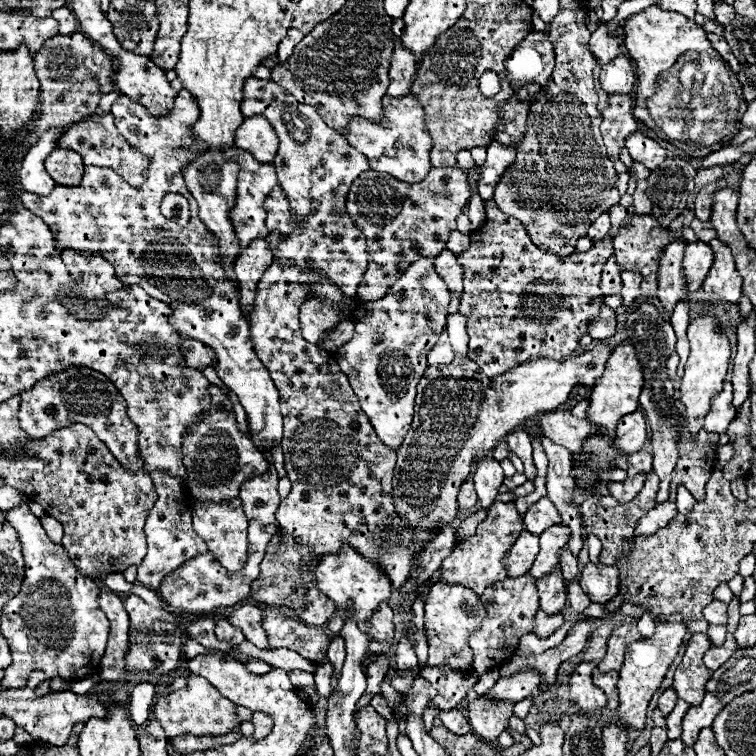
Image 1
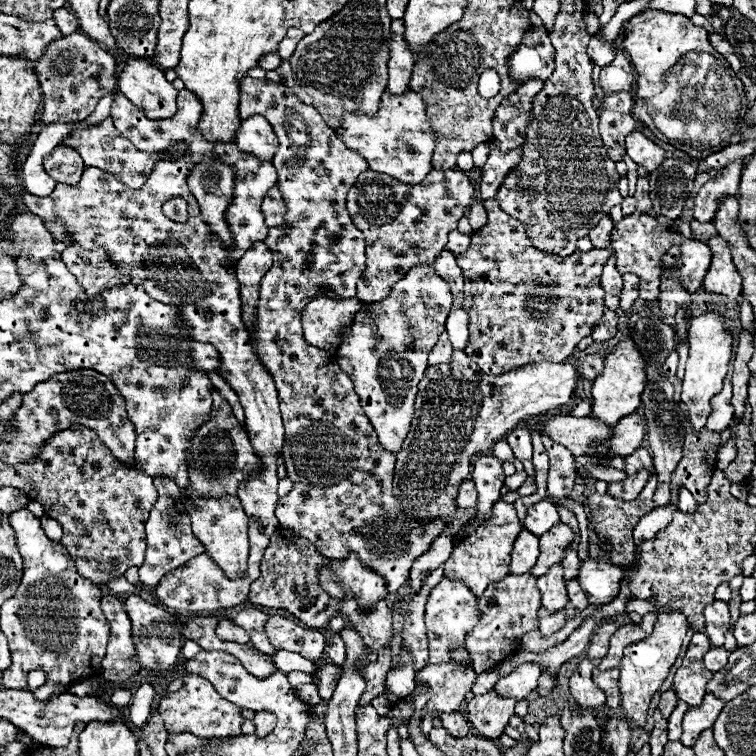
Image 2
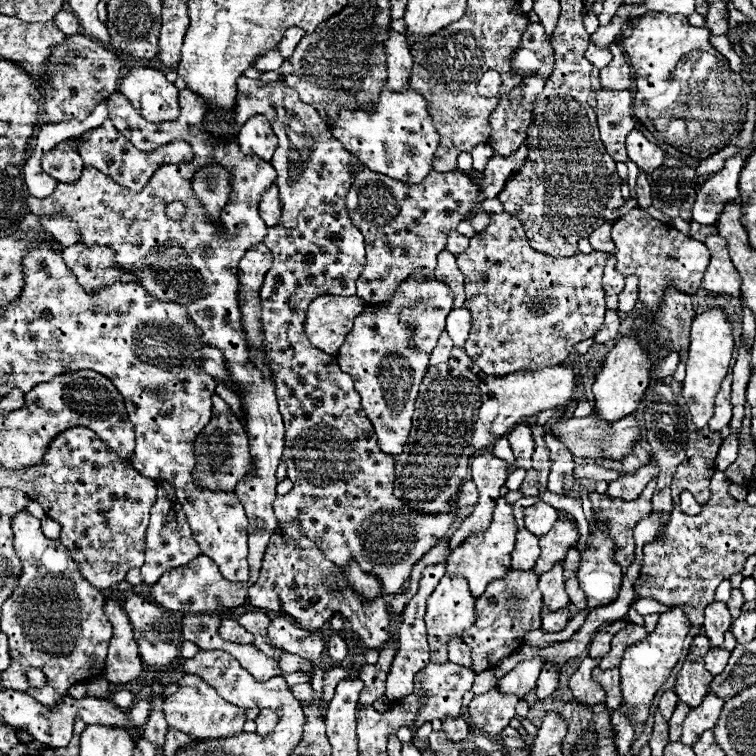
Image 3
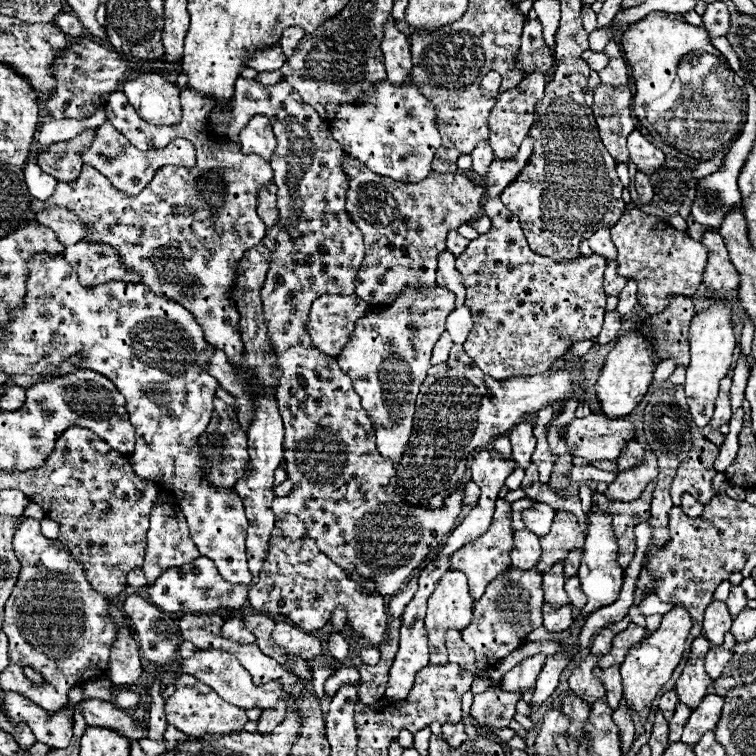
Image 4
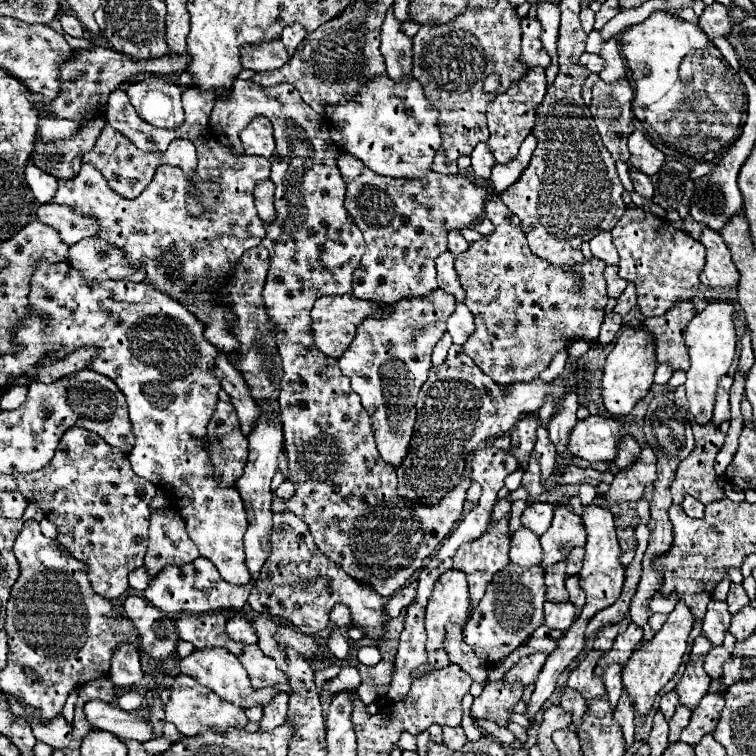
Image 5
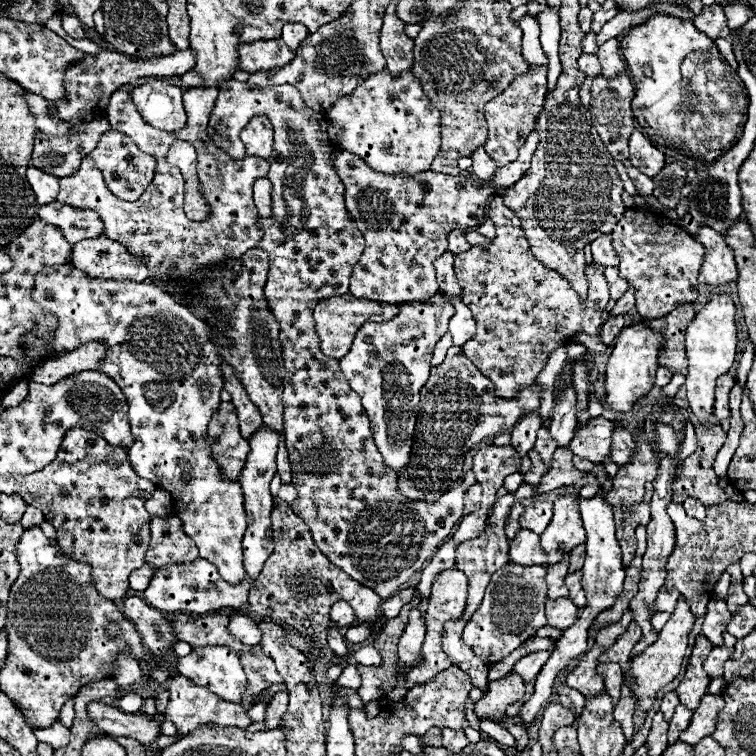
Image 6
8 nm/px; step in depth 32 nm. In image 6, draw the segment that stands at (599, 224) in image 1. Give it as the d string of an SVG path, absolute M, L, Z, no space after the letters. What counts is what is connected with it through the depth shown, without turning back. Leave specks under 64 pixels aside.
M600 236L592 244L592 264L608 268L608 266L618 266L618 256L612 248L610 236Z

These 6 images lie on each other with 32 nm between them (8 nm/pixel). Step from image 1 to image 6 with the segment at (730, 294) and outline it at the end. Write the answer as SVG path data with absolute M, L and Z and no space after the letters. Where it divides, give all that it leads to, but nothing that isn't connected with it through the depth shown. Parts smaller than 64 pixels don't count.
M702 226L694 238L706 248L698 280L702 284L712 284L712 286L734 282L738 278L738 270L734 262L734 252L726 244L724 234L708 226Z

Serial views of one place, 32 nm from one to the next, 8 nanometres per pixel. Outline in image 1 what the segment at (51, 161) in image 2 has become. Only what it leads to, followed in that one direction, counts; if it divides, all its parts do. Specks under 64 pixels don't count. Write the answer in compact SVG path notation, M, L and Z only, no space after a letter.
M56 148L50 156L46 156L44 166L46 166L46 172L58 184L66 184L66 186L80 184L82 174L84 174L82 158L68 148Z

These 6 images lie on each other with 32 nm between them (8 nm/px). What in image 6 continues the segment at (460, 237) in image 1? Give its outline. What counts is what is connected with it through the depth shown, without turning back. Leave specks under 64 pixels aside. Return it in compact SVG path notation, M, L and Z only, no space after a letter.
M452 230L448 234L448 252L460 254L460 252L464 252L468 248L470 248L470 244L466 240L466 230Z

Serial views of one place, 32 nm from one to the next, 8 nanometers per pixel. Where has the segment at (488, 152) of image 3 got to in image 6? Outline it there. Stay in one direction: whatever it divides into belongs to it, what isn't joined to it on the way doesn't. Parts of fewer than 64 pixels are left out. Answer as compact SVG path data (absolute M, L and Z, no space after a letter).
M480 146L478 152L474 152L474 156L472 156L472 172L474 172L480 180L490 180L490 178L492 178L492 172L496 172L494 160L484 152L482 146Z

